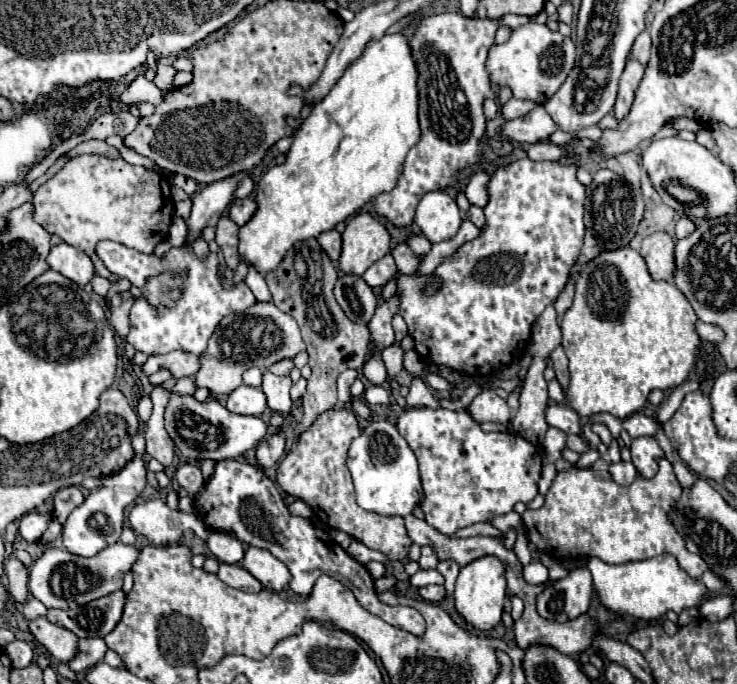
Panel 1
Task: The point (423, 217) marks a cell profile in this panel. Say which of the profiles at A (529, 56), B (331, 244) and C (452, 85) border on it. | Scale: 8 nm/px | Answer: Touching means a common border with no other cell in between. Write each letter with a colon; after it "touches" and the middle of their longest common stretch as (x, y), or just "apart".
A: apart
B: apart
C: touches (422, 197)

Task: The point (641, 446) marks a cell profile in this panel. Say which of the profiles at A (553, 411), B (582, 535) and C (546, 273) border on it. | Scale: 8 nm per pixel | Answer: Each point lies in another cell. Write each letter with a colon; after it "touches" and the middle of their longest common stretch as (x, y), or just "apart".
A: apart
B: touches (654, 474)
C: apart

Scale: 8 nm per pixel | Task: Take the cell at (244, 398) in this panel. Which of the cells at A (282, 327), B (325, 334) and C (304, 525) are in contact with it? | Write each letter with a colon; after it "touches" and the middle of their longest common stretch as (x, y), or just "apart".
A: touches (233, 389)
B: apart
C: apart

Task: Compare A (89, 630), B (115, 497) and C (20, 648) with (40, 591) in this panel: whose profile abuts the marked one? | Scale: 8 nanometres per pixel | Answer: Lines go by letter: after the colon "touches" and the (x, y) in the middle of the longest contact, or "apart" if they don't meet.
A: touches (85, 603)
B: touches (88, 556)
C: apart

